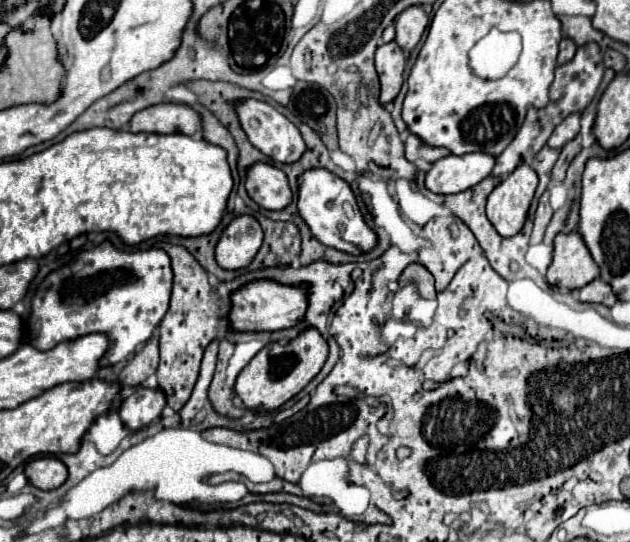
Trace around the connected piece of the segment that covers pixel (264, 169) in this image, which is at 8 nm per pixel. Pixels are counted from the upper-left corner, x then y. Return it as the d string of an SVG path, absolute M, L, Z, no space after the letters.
M258 161L246 169L244 187L250 199L254 199L264 209L284 209L292 199L292 191L288 187L284 171L264 161Z

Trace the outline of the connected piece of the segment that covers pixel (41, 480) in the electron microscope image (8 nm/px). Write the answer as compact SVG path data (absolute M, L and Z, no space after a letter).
M36 457L26 463L24 473L28 481L42 491L58 489L68 479L66 465L56 457Z

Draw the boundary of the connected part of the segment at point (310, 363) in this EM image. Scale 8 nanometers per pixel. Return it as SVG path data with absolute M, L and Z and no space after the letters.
M310 327L288 345L268 343L260 353L256 353L256 357L240 371L234 391L240 397L242 405L250 411L276 411L318 375L326 357L328 345L324 337Z

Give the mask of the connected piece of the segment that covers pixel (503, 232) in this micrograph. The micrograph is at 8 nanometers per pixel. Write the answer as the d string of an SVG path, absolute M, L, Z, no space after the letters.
M524 163L490 193L486 215L500 237L512 237L522 231L536 187L538 175Z

